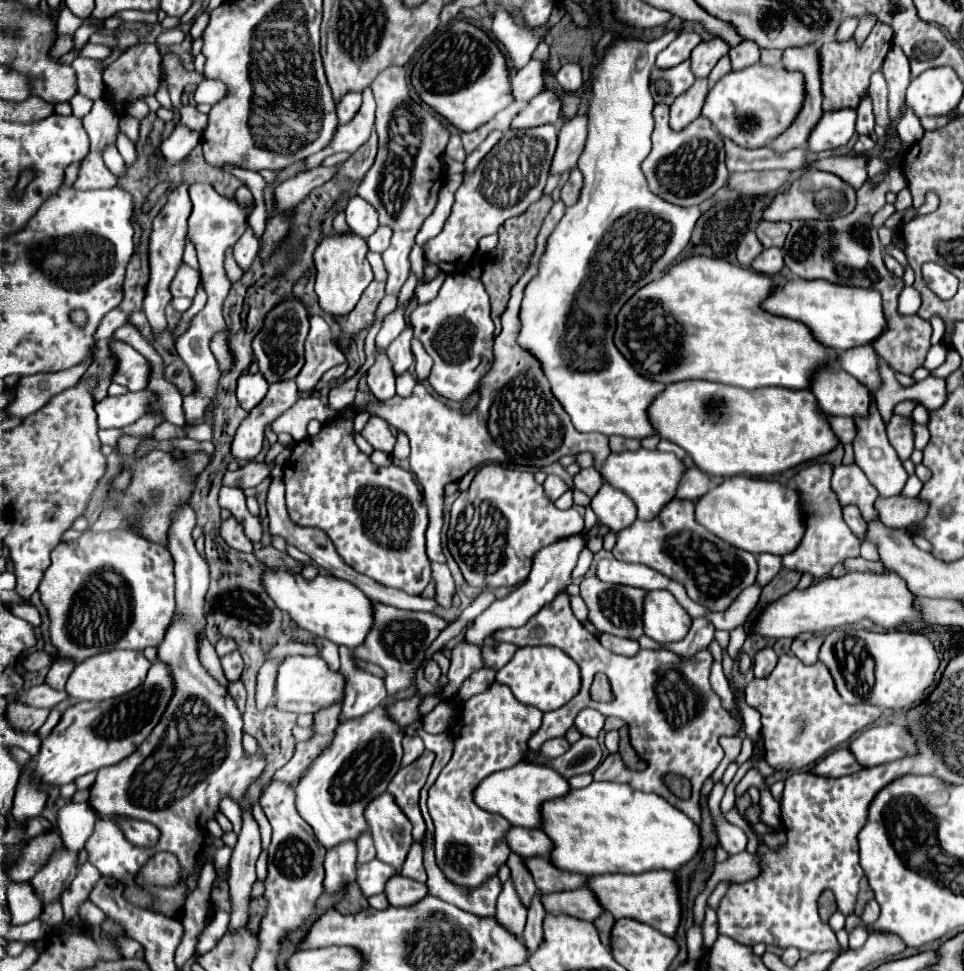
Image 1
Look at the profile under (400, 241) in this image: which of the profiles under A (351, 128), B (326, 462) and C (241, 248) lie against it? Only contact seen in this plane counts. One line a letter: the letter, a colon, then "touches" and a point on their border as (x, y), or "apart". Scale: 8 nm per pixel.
A: touches (376, 106)
B: apart
C: apart

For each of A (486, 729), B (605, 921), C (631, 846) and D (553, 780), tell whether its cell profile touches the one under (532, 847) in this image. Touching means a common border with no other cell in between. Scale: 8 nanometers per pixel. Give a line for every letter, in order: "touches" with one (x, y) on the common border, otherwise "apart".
A: touches (506, 841)
B: apart
C: touches (548, 840)
D: touches (525, 827)

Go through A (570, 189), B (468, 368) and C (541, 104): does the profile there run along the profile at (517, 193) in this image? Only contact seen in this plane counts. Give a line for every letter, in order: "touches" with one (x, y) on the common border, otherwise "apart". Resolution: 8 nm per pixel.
A: apart
B: touches (456, 273)
C: touches (533, 126)

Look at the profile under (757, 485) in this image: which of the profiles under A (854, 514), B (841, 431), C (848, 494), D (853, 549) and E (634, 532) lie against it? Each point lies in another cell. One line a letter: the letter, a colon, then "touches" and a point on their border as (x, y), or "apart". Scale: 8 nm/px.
A: apart
B: apart
C: apart
D: touches (805, 519)
E: touches (717, 536)

